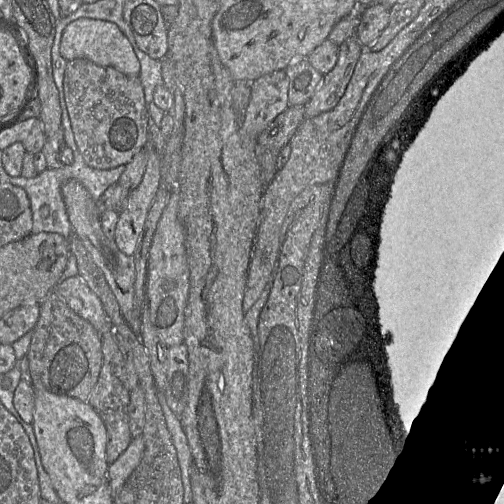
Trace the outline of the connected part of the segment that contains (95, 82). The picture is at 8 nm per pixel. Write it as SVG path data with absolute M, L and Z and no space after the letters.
M87 59L67 61L64 96L76 144L90 167L107 170L128 164L148 142L148 110L139 77L127 76L110 66L99 66Z

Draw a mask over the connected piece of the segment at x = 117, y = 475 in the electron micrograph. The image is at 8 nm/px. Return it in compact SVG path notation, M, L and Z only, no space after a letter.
M142 435L134 437L126 450L109 465L108 477L113 490L113 499L139 465L144 450L145 443Z

